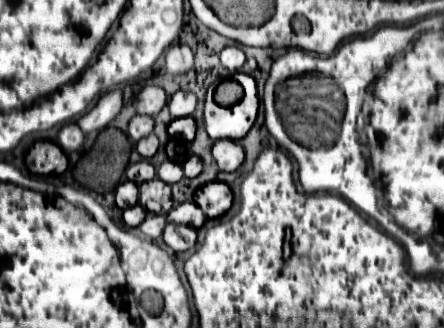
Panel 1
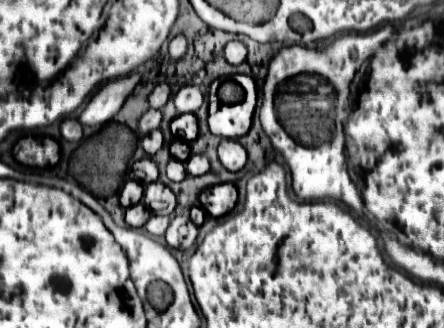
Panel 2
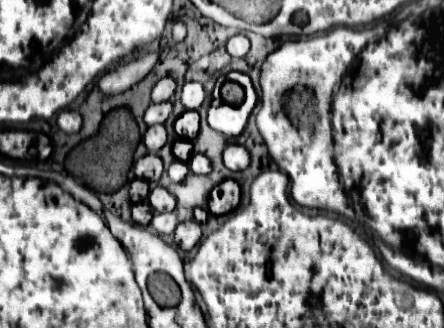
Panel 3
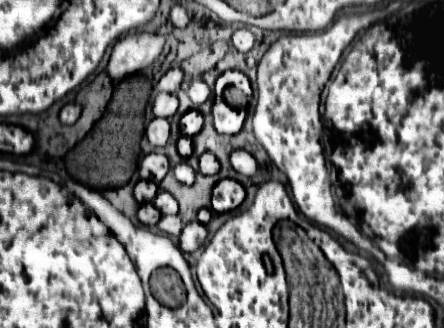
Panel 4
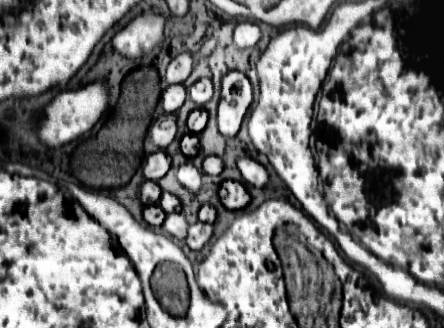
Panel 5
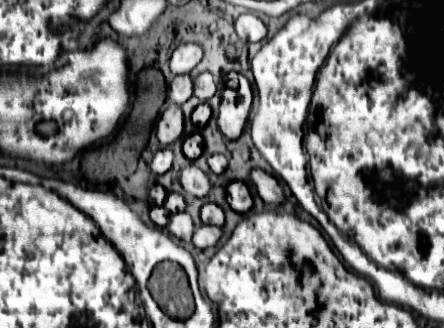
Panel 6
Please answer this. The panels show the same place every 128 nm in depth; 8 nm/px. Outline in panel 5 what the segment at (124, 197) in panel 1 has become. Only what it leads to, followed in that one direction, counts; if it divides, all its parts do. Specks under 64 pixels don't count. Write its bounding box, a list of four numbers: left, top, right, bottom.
[140,180,162,206]

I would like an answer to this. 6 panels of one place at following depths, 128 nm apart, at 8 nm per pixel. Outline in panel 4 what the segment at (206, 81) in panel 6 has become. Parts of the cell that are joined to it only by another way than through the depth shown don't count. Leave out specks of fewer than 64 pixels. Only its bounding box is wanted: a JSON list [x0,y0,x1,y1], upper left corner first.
[188,80,210,106]

